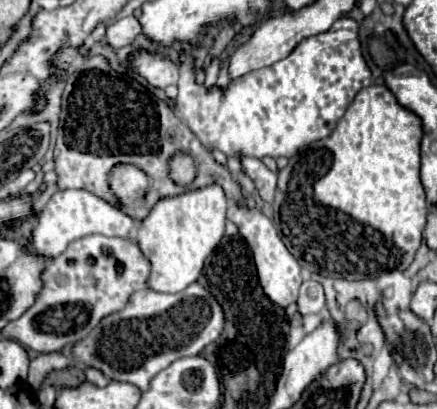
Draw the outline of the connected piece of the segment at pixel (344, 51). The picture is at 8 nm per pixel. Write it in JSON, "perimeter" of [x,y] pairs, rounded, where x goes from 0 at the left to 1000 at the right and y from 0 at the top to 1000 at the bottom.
{"perimeter":[[[778,42],[751,81],[719,86],[696,95],[654,144],[577,174],[545,198],[531,198],[517,222],[485,218],[471,222],[467,208],[444,198],[444,144],[430,134],[412,134],[412,198],[407,198],[407,237],[403,271],[412,291],[449,325],[449,335],[476,364],[503,364],[517,379],[577,379],[577,384],[668,384],[686,359],[709,355],[728,340],[741,340],[760,325],[769,296],[787,281],[792,262],[805,252],[815,227],[828,218],[828,198],[847,188],[847,169],[824,125],[819,95],[819,56],[801,42]]]}

